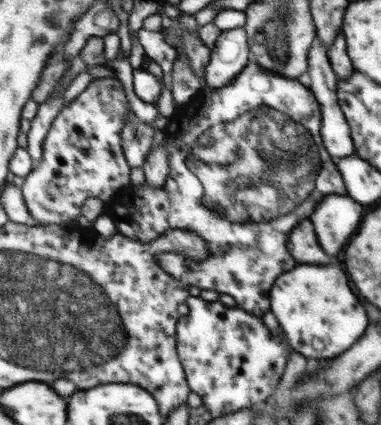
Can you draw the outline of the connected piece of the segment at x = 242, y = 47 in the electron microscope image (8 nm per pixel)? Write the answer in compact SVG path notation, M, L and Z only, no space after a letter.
M243 27L223 30L211 49L211 60L204 71L204 88L224 88L247 67L250 59L246 30Z

